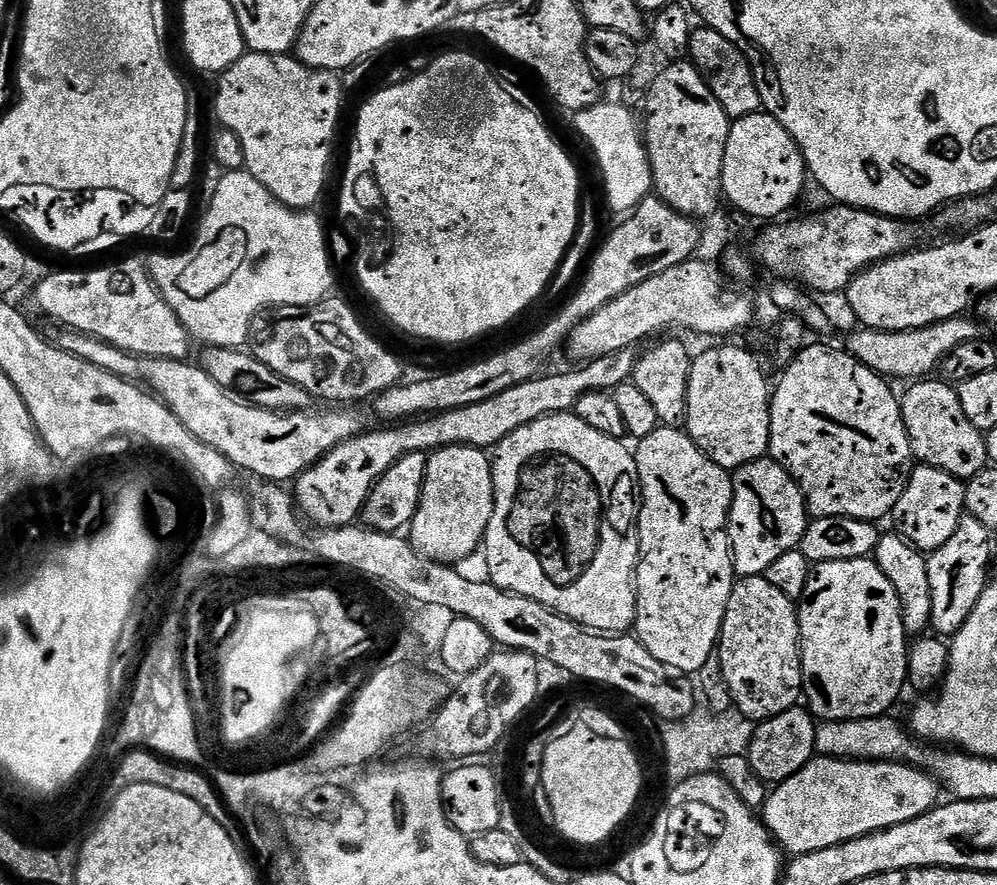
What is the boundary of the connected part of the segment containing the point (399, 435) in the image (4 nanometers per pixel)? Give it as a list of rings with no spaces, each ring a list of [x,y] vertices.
[[[635,351],[615,352],[609,356],[603,356],[597,360],[587,361],[577,372],[560,372],[557,376],[541,374],[534,380],[527,380],[518,386],[510,386],[510,390],[502,390],[502,394],[494,394],[494,398],[486,398],[486,402],[474,402],[474,406],[462,406],[454,410],[438,412],[429,417],[418,418],[413,422],[406,422],[399,426],[390,426],[386,431],[371,432],[348,439],[340,443],[334,450],[328,452],[316,464],[313,464],[294,482],[294,502],[300,514],[315,527],[321,528],[344,528],[353,525],[361,515],[362,507],[377,480],[385,474],[391,466],[406,454],[423,452],[431,454],[437,448],[449,448],[450,446],[470,446],[485,450],[495,449],[497,444],[514,430],[526,426],[543,416],[556,416],[560,412],[572,412],[575,409],[578,398],[587,392],[612,392],[619,384],[627,384],[631,381],[632,371],[636,368],[638,359]]]

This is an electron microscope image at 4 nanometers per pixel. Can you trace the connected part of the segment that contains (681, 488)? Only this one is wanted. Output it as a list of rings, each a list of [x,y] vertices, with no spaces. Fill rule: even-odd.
[[[659,427],[644,440],[635,445],[636,478],[638,481],[638,496],[642,503],[638,508],[638,527],[640,530],[640,564],[636,568],[636,622],[634,635],[646,648],[666,666],[673,667],[687,674],[697,674],[702,670],[712,652],[717,651],[720,643],[720,631],[726,614],[726,606],[730,602],[732,585],[738,577],[736,568],[732,565],[732,545],[728,543],[728,515],[732,509],[732,478],[729,469],[718,466],[699,448],[687,431],[680,428]]]

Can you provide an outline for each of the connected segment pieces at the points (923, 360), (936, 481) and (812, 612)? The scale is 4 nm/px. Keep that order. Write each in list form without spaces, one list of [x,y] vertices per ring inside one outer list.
[[[968,319],[947,320],[913,332],[876,332],[872,328],[861,327],[860,332],[849,334],[846,348],[857,360],[861,360],[864,365],[885,378],[897,376],[900,380],[916,382],[921,378],[931,377],[935,373],[932,371],[935,368],[937,371],[951,352],[981,335],[981,325],[979,323],[976,325],[974,321]]]
[[[927,466],[913,467],[908,485],[904,487],[902,498],[898,498],[894,519],[900,523],[899,535],[902,535],[916,547],[919,552],[931,554],[946,546],[958,530],[960,519],[966,515],[964,507],[965,481]]]
[[[875,559],[839,560],[815,565],[806,590],[800,595],[798,615],[803,695],[813,717],[825,722],[874,719],[891,713],[900,691],[908,684],[910,633],[904,628],[898,594],[894,594],[894,586],[890,586]]]

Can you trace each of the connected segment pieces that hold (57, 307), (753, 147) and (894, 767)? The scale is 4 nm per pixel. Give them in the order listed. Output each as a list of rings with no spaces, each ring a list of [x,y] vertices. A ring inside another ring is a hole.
[[[124,260],[89,272],[52,272],[36,288],[36,308],[65,329],[93,336],[134,356],[188,360],[194,341],[160,297],[147,263]]]
[[[761,110],[731,121],[722,166],[722,196],[740,212],[772,222],[800,196],[806,180],[804,155],[796,140],[774,117]]]
[[[817,755],[806,766],[802,766],[798,774],[786,778],[768,792],[768,800],[762,809],[764,826],[777,845],[789,857],[794,857],[814,854],[814,850],[826,850],[828,846],[838,846],[910,822],[931,812],[942,800],[940,780],[931,771],[923,772],[920,768],[922,767],[895,760],[854,760]]]

